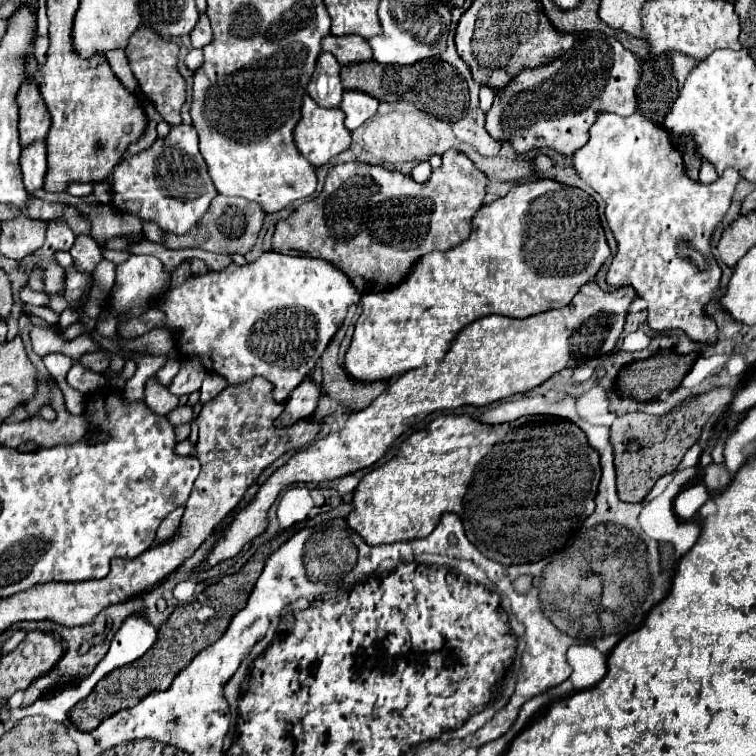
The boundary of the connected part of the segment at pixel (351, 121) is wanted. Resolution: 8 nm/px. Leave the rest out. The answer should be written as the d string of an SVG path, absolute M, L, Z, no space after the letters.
M345 91L343 93L343 101L341 101L341 109L347 115L345 119L345 127L349 131L357 129L359 125L363 125L369 117L375 115L379 107L379 101L363 91Z

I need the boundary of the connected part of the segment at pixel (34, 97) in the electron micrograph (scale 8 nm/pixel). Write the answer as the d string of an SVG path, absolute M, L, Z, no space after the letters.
M25 81L17 95L19 103L19 139L21 147L37 139L45 139L47 131L51 129L51 115L43 97L39 95L37 81Z

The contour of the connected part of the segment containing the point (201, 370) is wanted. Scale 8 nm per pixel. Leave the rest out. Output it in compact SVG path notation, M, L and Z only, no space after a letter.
M187 357L181 361L181 369L175 375L175 379L167 385L169 393L181 397L181 395L191 395L193 391L197 391L201 387L201 381L205 377L205 367L195 359L195 357Z

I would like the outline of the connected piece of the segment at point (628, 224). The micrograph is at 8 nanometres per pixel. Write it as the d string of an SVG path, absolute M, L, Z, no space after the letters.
M599 113L589 131L589 141L573 155L575 169L577 175L605 201L605 217L617 241L617 253L607 271L607 285L633 285L637 295L647 301L649 327L653 331L683 329L693 341L711 343L717 339L717 327L705 313L705 307L715 299L721 283L721 269L717 261L711 259L711 233L729 211L741 175L729 167L709 185L689 179L681 163L681 151L669 141L669 137L671 135L663 127L655 125L641 113L629 117Z

